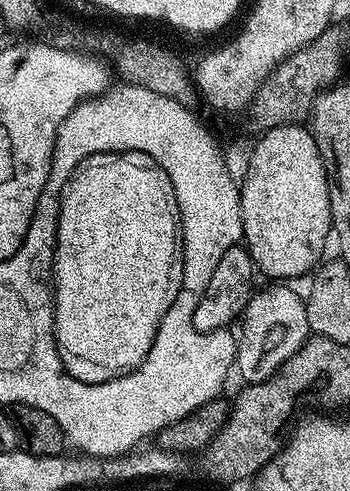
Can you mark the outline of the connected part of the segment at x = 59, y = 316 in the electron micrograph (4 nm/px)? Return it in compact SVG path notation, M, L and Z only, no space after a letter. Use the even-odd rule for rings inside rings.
M99 152L87 156L72 172L60 195L60 207L56 221L56 262L54 265L54 331L56 348L60 351L60 361L66 371L78 381L86 384L100 384L117 380L140 365L148 356L150 346L156 337L158 326L170 310L178 290L182 286L182 266L184 265L184 242L180 231L180 213L176 198L172 195L172 183L158 165L145 152Z

